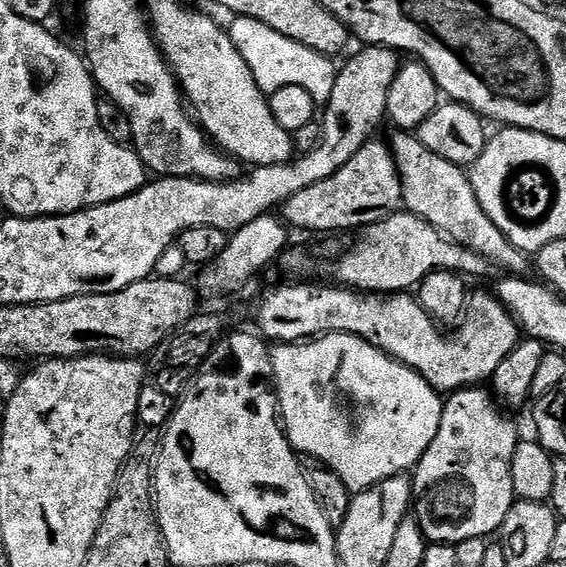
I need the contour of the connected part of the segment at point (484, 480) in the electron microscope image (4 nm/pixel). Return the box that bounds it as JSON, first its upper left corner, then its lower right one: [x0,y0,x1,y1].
[412,386,520,543]

